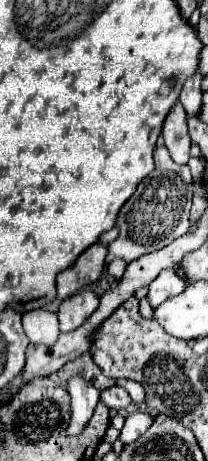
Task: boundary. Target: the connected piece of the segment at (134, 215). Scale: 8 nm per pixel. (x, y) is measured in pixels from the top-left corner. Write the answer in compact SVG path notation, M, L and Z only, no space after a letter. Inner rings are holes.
M156 147L154 151L154 161L156 169L148 173L134 195L122 205L116 227L120 229L120 235L116 241L108 245L108 255L106 263L112 259L120 257L126 263L136 261L136 257L142 257L144 253L152 253L156 249L162 249L164 245L170 245L176 237L182 237L188 231L188 215L190 215L190 205L192 205L192 177L188 165L176 165L168 149Z

